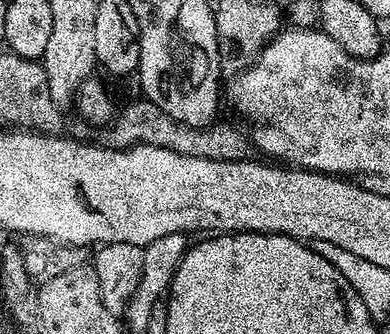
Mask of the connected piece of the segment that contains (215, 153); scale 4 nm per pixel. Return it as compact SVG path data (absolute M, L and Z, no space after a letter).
M137 98L114 113L112 123L105 129L101 143L108 148L132 148L135 144L147 144L167 148L181 156L203 156L205 160L245 160L251 155L252 144L241 127L215 122L205 128L189 128L168 118L153 102Z

